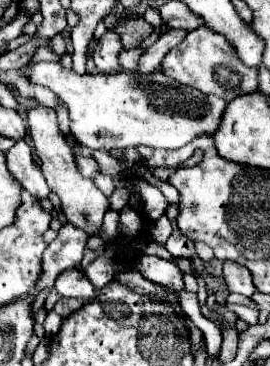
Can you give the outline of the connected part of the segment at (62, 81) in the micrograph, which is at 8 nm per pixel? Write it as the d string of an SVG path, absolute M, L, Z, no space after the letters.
M59 61L51 63L31 63L31 83L39 83L43 87L49 87L57 97L61 97L69 107L69 119L71 119L71 133L73 137L91 149L127 149L127 147L139 147L147 145L153 149L179 149L201 135L213 135L221 123L223 111L227 107L227 101L215 97L215 95L203 95L201 91L195 91L195 87L187 87L181 83L175 83L161 71L151 75L135 75L129 71L121 71L115 75L107 73L85 73L77 75L71 71L65 71Z

